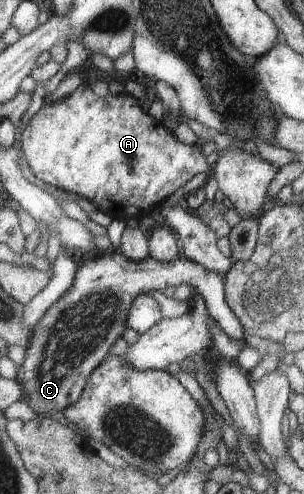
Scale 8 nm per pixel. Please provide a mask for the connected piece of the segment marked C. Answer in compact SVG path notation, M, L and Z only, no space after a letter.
M121 251L99 258L83 257L80 270L71 290L52 306L34 327L32 342L25 352L25 361L17 369L26 401L39 416L62 416L63 411L82 398L88 378L111 355L112 346L129 328L126 324L130 308L140 294L163 291L187 284L193 292L200 292L207 303L208 314L234 340L245 340L245 329L228 305L225 294L225 275L206 270L198 262L185 256L174 262L160 262L154 258L134 261Z

